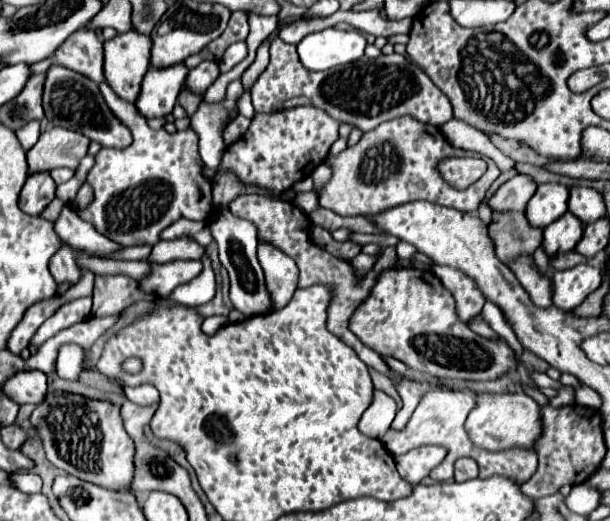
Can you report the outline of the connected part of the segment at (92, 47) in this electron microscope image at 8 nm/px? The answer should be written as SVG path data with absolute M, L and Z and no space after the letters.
M79 29L69 37L57 51L55 63L63 65L75 73L85 75L95 83L103 83L103 41L95 35L95 31Z

